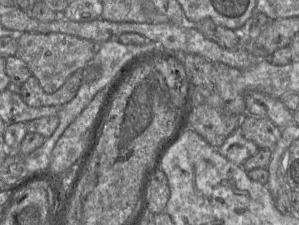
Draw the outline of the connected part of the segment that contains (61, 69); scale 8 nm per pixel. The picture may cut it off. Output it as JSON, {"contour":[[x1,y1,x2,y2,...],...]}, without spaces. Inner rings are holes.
{"contour":[[24,32,17,35,17,45,16,56,27,64,47,93,57,91,70,75,83,70,94,57,97,46,91,40,59,32]]}

